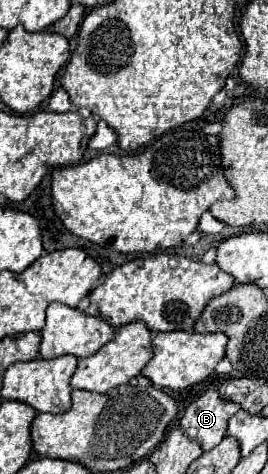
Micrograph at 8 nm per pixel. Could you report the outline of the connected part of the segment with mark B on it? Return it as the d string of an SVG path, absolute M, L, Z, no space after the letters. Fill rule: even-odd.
M209 389L185 409L179 425L191 439L201 443L203 451L207 451L221 443L227 431L227 421L239 409L237 403L221 399L217 389Z

